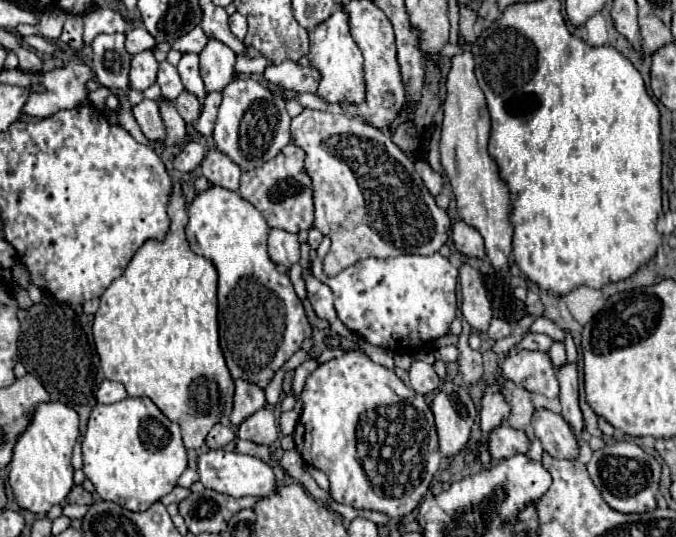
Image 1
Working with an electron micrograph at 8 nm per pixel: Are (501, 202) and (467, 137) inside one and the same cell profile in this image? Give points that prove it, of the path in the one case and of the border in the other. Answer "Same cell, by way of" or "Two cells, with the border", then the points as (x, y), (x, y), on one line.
Same cell, by way of (500, 198), (486, 176)

